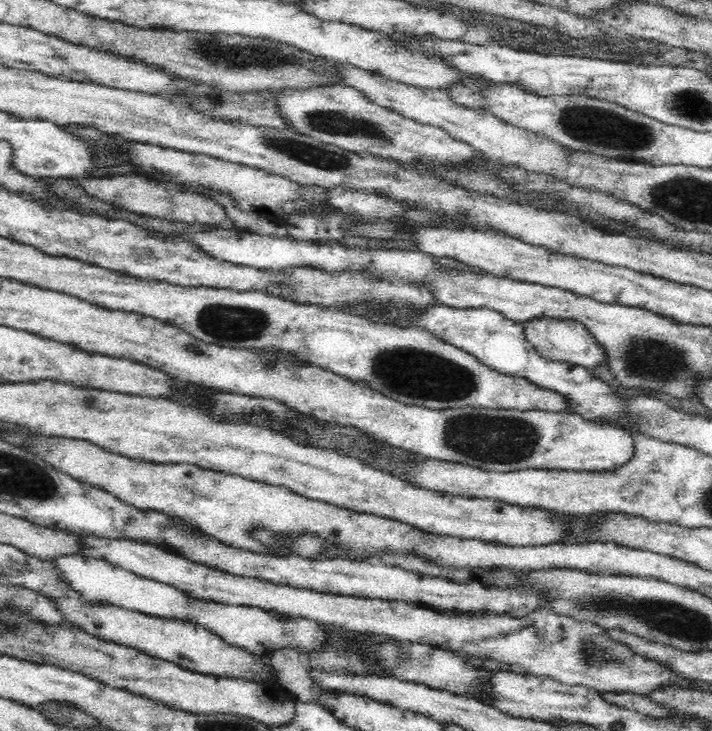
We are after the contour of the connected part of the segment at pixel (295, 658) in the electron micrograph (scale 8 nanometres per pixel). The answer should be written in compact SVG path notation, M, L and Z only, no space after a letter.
M284 646L268 655L269 662L277 668L282 688L294 696L296 701L316 703L313 679L309 673L306 655L291 646Z

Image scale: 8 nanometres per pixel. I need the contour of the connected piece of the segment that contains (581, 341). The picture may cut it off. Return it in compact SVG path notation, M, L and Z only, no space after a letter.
M535 318L524 323L527 341L544 358L557 362L569 362L571 365L580 365L587 369L601 365L606 360L606 353L602 351L602 346L596 343L586 327L582 323L572 319L557 318Z

